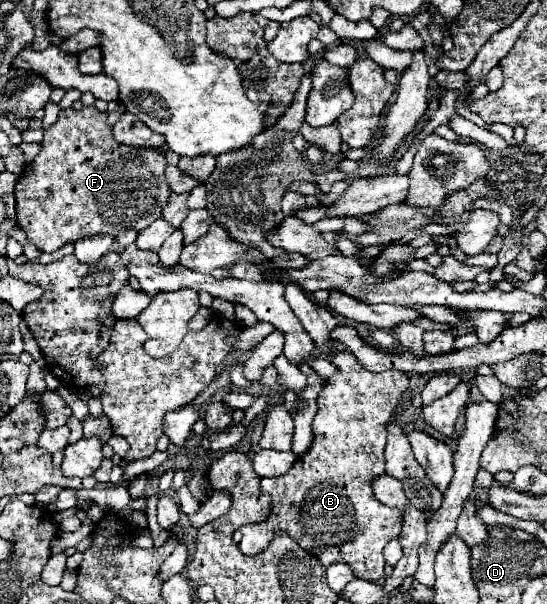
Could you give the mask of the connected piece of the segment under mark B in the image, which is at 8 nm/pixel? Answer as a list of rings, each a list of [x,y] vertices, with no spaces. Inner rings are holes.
[[[351,352],[333,354],[331,364],[337,368],[337,374],[327,380],[317,398],[319,412],[313,418],[315,444],[305,454],[301,454],[283,476],[261,478],[263,492],[273,498],[273,516],[259,524],[241,526],[233,538],[239,550],[251,556],[263,552],[271,538],[283,530],[295,540],[299,540],[299,544],[307,548],[307,552],[317,556],[325,566],[333,562],[345,562],[351,566],[355,578],[377,584],[383,578],[383,548],[401,532],[401,512],[379,502],[373,494],[371,484],[377,476],[385,473],[387,424],[391,422],[395,408],[399,406],[399,398],[409,388],[409,376],[401,370],[387,370],[383,374],[367,372]]]

